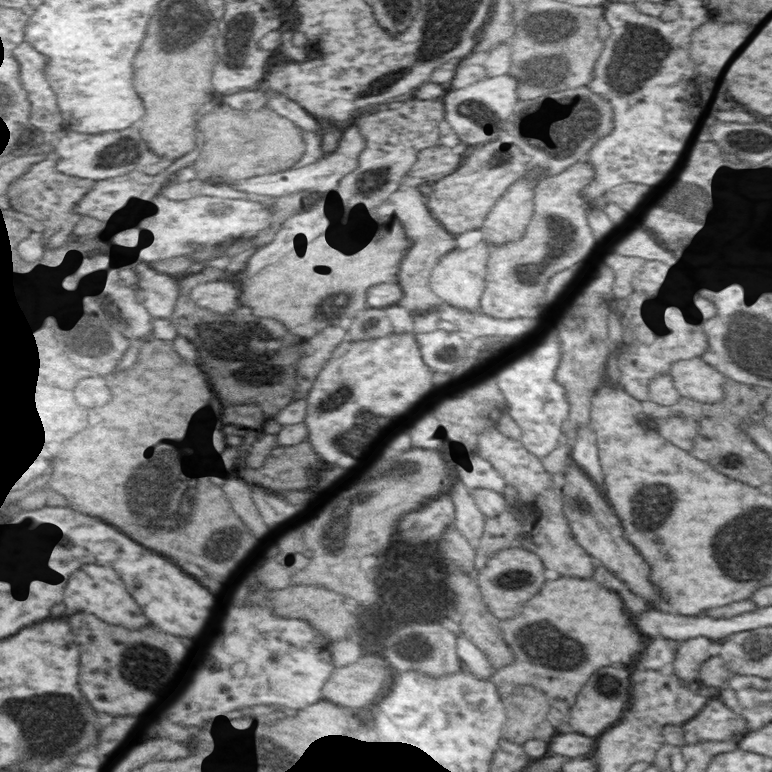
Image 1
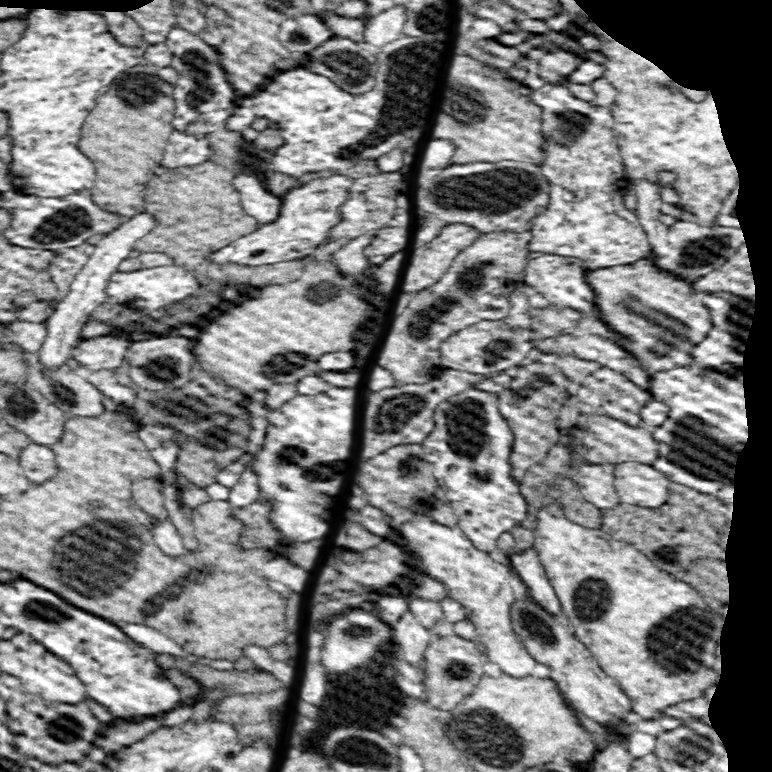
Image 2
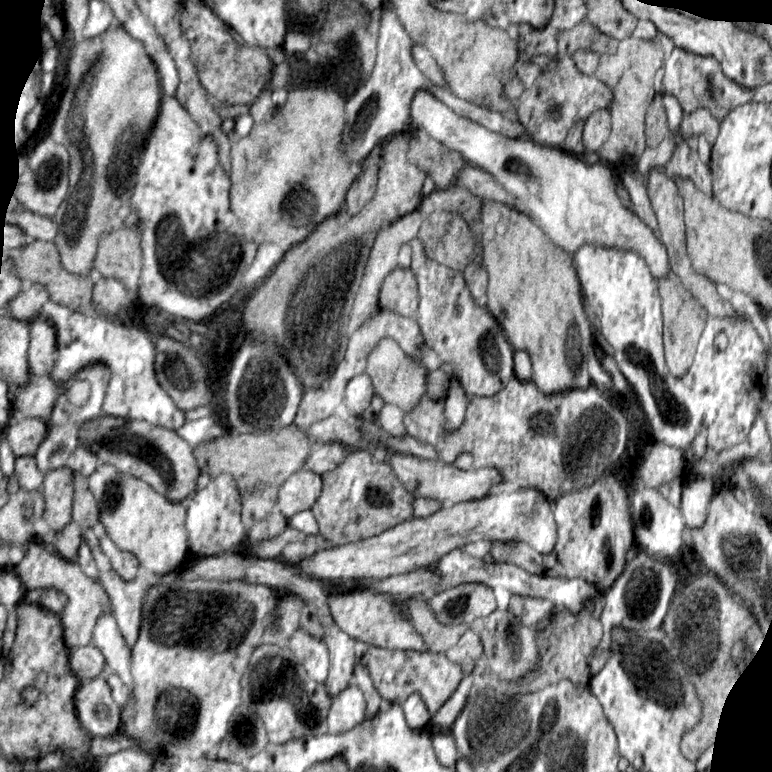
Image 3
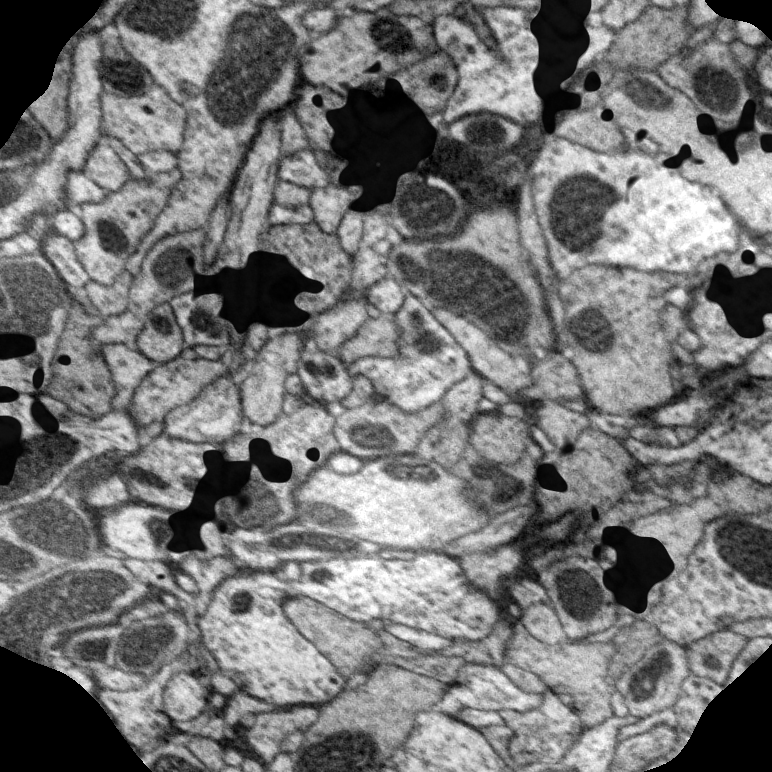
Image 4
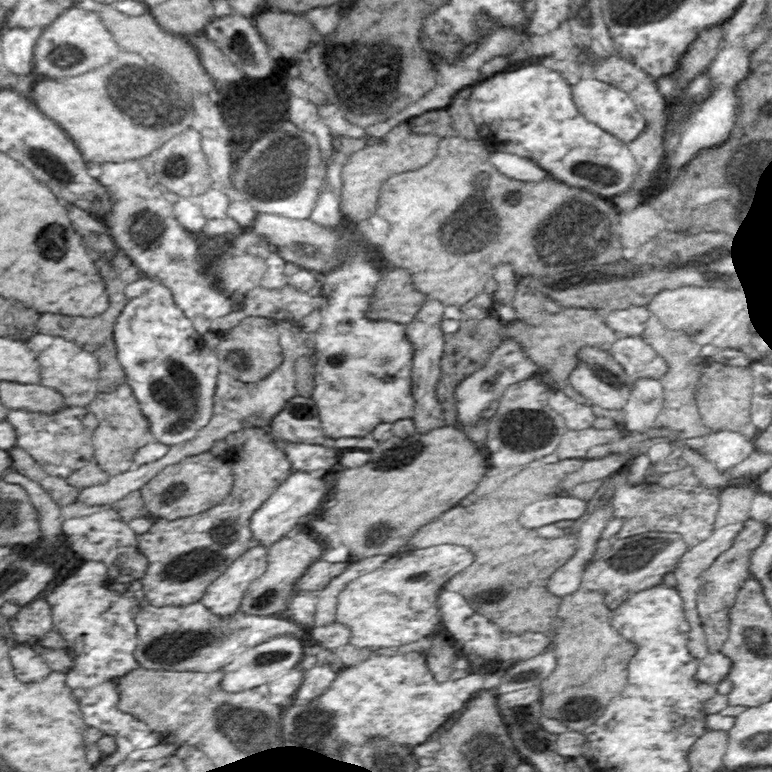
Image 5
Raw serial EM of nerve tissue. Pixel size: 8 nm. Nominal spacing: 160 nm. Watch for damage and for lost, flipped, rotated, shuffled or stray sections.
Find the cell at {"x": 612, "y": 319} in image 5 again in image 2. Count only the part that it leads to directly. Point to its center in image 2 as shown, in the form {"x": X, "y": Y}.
{"x": 38, "y": 462}

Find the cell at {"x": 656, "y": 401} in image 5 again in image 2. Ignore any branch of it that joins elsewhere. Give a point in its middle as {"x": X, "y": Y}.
{"x": 88, "y": 290}

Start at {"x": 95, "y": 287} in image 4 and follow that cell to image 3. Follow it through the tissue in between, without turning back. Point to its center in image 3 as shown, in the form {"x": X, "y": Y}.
{"x": 467, "y": 652}

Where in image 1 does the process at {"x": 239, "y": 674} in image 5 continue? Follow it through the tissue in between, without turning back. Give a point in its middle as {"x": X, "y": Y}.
{"x": 478, "y": 114}

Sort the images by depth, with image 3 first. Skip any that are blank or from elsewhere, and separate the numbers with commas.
3, 4, 1, 2, 5

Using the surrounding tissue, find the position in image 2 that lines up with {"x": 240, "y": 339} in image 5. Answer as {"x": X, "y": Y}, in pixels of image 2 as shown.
{"x": 405, "y": 480}

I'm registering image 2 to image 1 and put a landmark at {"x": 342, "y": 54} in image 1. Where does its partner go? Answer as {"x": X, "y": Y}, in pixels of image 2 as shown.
{"x": 298, "y": 133}

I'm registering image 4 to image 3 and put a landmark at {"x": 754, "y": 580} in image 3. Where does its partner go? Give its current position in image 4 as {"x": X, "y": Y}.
{"x": 70, "y": 595}

